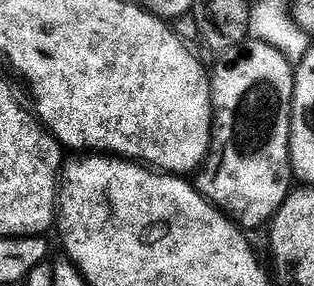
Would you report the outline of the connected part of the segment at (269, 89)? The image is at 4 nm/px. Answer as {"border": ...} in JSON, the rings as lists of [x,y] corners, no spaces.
{"border":[[[246,40],[242,45],[234,46],[219,57],[210,78],[210,96],[216,100],[216,106],[222,109],[226,118],[262,118],[262,134],[250,130],[238,138],[238,146],[226,142],[222,146],[222,159],[210,178],[200,186],[206,199],[229,216],[243,231],[251,232],[257,226],[265,227],[273,219],[274,213],[284,204],[292,192],[292,171],[290,168],[290,106],[294,102],[295,67],[291,59],[282,51],[272,48],[261,40]]]}

